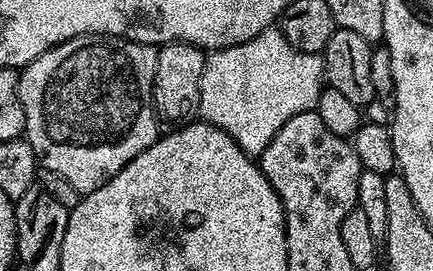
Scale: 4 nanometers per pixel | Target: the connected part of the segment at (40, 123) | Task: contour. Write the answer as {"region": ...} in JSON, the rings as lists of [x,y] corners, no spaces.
{"region":[[[78,35],[70,41],[59,43],[57,47],[51,47],[49,51],[42,53],[42,57],[26,64],[19,72],[18,97],[22,101],[24,110],[24,135],[34,149],[39,166],[50,173],[59,173],[62,177],[66,177],[66,181],[70,181],[70,185],[74,185],[74,189],[78,189],[81,196],[86,196],[92,191],[98,190],[102,185],[106,185],[106,181],[110,181],[110,177],[117,175],[125,165],[134,161],[134,157],[138,157],[138,153],[146,150],[158,138],[158,130],[156,131],[158,116],[152,106],[152,82],[156,72],[156,53],[155,46],[146,43],[132,43],[129,39]]]}

